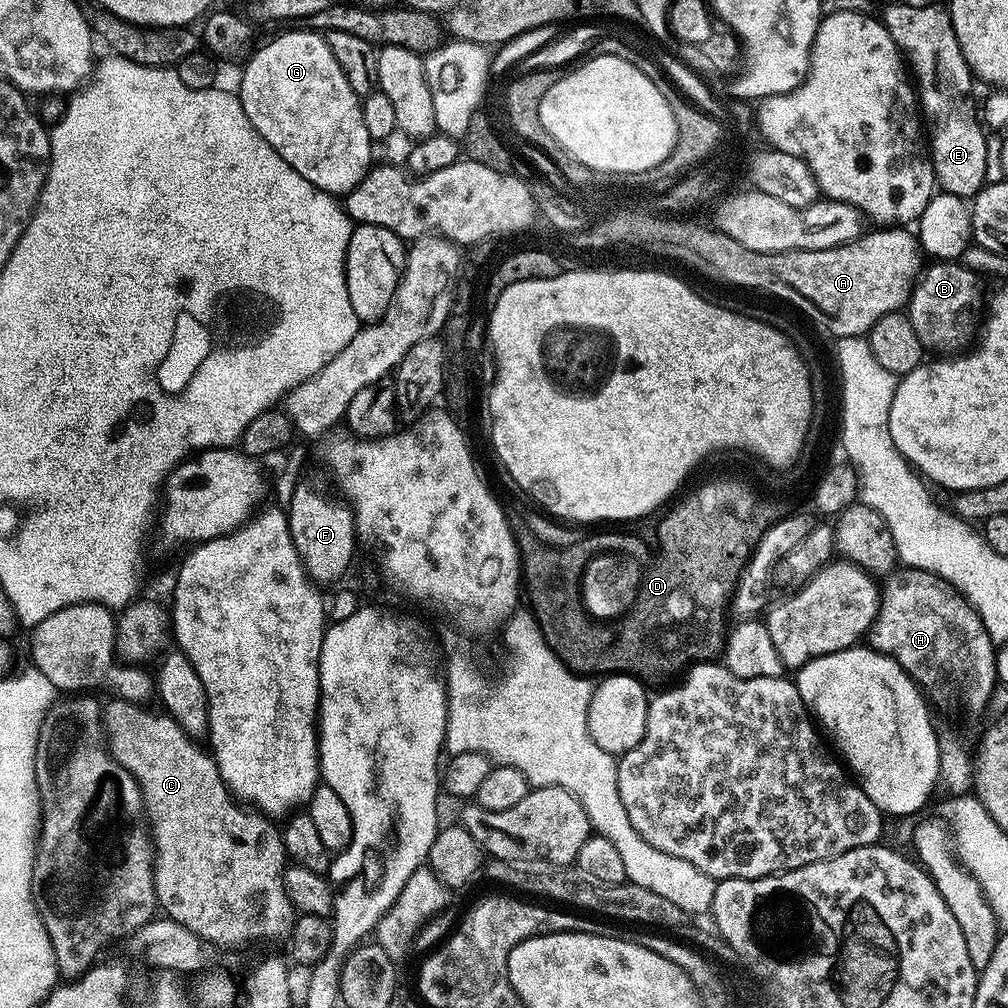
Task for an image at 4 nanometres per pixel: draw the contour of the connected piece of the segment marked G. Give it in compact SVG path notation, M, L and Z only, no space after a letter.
M299 31L274 37L246 60L238 95L254 130L306 182L323 192L347 194L374 164L374 141L362 122L362 100L350 90L327 39L319 31Z

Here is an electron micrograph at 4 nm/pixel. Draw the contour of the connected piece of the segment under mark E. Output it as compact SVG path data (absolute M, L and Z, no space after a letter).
M904 2L888 4L884 8L882 23L890 38L894 38L907 67L909 64L916 75L914 87L918 93L922 120L926 125L926 136L930 141L937 185L950 195L975 197L986 183L988 136L978 115L977 101L976 104L972 101L974 77L958 46L947 7L915 9Z

